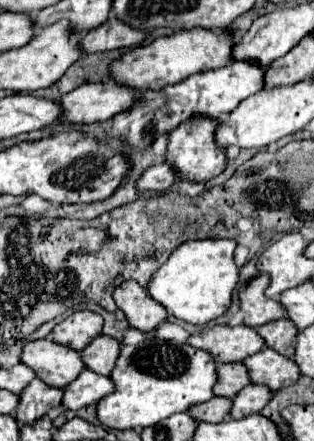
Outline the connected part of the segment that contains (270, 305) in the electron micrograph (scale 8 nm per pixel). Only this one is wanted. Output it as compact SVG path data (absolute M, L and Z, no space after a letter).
M258 274L256 278L252 278L248 284L240 286L240 290L238 290L240 310L246 314L244 324L250 328L258 328L262 324L268 324L268 322L274 322L274 320L286 316L284 308L276 300L270 300L264 296L268 282L270 280L266 274Z

